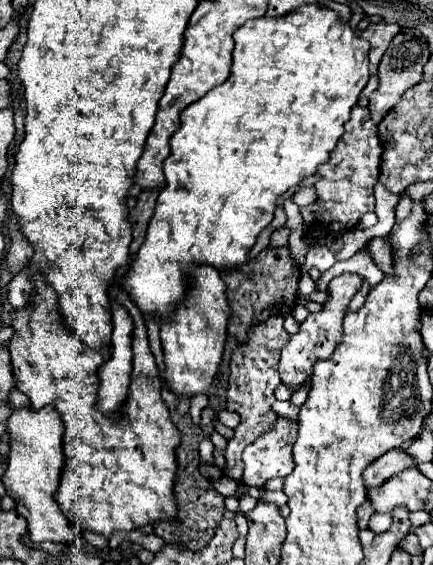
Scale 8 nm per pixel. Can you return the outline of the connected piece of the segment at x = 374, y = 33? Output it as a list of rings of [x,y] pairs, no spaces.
[[[380,21],[380,23],[374,23],[370,25],[362,37],[370,43],[370,73],[376,75],[378,73],[378,63],[380,63],[380,57],[384,55],[384,51],[388,49],[392,37],[400,31],[400,27],[396,25],[388,25],[386,21]]]

